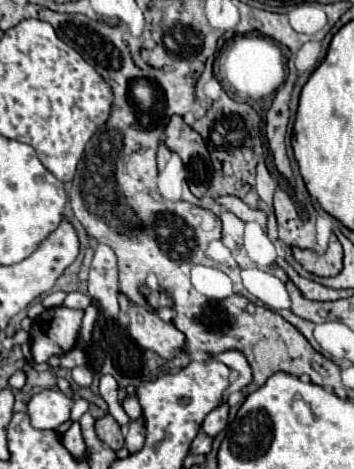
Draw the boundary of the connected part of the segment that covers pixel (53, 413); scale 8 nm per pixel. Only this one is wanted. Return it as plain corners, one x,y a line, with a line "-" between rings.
59,388
41,390
29,400
29,418
31,426
39,430
55,430
65,420
69,420
73,400
63,394

